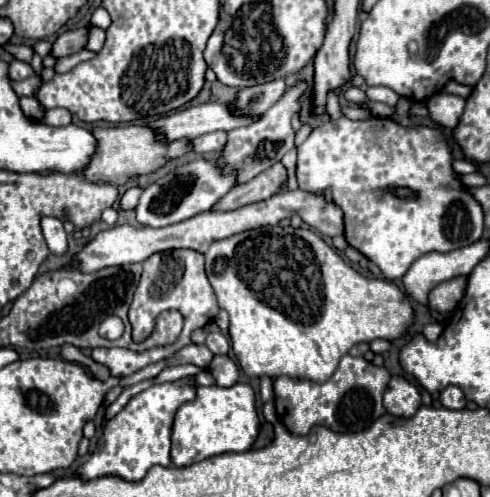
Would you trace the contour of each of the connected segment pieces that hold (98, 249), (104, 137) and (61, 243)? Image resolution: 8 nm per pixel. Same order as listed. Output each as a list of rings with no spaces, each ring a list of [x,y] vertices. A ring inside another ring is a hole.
[[[295,189],[295,191],[281,191],[265,201],[245,205],[241,209],[233,211],[207,211],[201,215],[195,215],[193,219],[173,223],[169,227],[153,229],[153,227],[131,227],[131,225],[121,225],[113,227],[107,231],[101,231],[93,241],[85,245],[85,249],[75,257],[73,265],[79,267],[85,273],[99,271],[103,267],[115,267],[115,265],[127,265],[127,263],[143,263],[149,255],[157,251],[167,251],[167,249],[195,249],[199,253],[205,253],[209,243],[213,239],[225,239],[229,235],[241,233],[245,229],[253,227],[263,227],[263,225],[277,225],[281,219],[291,217],[291,215],[301,215],[301,219],[315,231],[335,237],[343,235],[343,215],[341,209],[331,201],[325,203],[323,195],[309,195],[307,191]]]
[[[127,125],[127,127],[95,129],[93,135],[101,139],[101,159],[93,159],[93,167],[89,167],[89,171],[83,171],[83,175],[87,179],[93,179],[95,183],[103,181],[111,185],[125,185],[129,183],[129,179],[145,175],[145,173],[153,173],[159,167],[163,167],[165,161],[177,159],[193,149],[189,137],[181,137],[175,141],[159,141],[155,131],[145,125],[143,127]]]
[[[45,217],[41,221],[41,227],[43,227],[43,235],[45,235],[45,241],[47,241],[49,253],[63,255],[67,251],[67,233],[63,229],[63,223],[59,219]]]

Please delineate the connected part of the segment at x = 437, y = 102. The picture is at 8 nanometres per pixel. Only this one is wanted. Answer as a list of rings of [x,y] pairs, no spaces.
[[[437,93],[433,99],[429,99],[427,109],[429,115],[435,123],[439,123],[443,129],[451,131],[457,127],[461,115],[463,115],[465,99],[457,95],[447,95],[447,93]]]

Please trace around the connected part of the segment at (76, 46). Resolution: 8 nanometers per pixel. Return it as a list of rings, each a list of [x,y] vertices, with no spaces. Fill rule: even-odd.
[[[79,27],[75,31],[67,31],[67,33],[59,35],[57,41],[53,43],[53,51],[51,53],[57,59],[61,59],[61,57],[73,55],[73,53],[85,49],[85,45],[87,45],[87,33],[89,33],[89,27]]]

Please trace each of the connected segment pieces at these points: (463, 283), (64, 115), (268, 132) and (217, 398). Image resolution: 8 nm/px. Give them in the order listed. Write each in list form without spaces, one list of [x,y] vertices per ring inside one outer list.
[[[455,277],[455,279],[439,283],[437,287],[431,289],[427,297],[429,309],[439,313],[453,311],[465,293],[465,287],[467,287],[467,277]]]
[[[41,109],[41,111],[43,111],[43,117],[39,121],[51,127],[65,127],[73,119],[73,115],[67,109]]]
[[[305,81],[295,83],[257,123],[229,133],[229,141],[219,159],[225,159],[225,163],[233,163],[233,167],[241,167],[241,183],[247,183],[249,179],[257,177],[261,171],[269,169],[273,163],[281,161],[281,157],[293,147],[295,131],[291,127],[291,117],[299,111],[299,97],[307,89],[309,89],[309,85]]]
[[[245,383],[233,387],[199,387],[197,397],[177,409],[173,435],[171,435],[171,457],[175,467],[187,467],[221,453],[243,453],[249,451],[259,435],[259,417],[255,409],[253,389]]]

